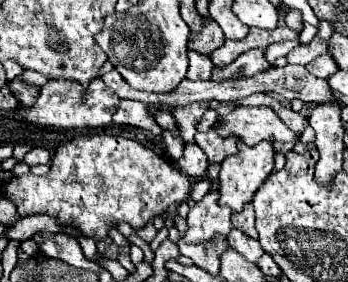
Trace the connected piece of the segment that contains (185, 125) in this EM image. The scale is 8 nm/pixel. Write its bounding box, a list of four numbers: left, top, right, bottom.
[172,102,207,143]

